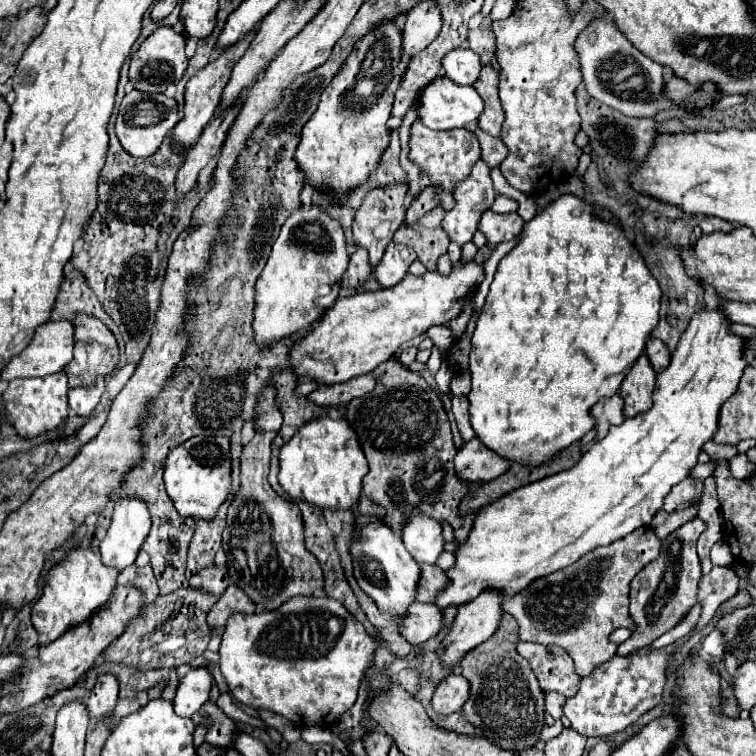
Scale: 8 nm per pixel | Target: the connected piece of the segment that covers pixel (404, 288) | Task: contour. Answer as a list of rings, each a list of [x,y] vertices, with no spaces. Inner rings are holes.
[[[457,261],[449,275],[437,271],[427,271],[423,277],[405,275],[395,287],[375,293],[357,291],[351,297],[337,299],[333,309],[327,309],[317,327],[303,341],[295,343],[291,351],[291,365],[299,377],[311,377],[323,385],[333,383],[313,391],[309,399],[321,407],[347,405],[351,399],[373,391],[375,379],[371,371],[389,361],[401,345],[427,333],[429,327],[447,325],[451,319],[459,317],[465,303],[473,301],[473,293],[479,289],[483,277],[483,265]]]

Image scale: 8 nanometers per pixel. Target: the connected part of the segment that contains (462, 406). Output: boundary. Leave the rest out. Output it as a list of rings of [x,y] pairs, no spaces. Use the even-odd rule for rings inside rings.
[[[453,397],[453,415],[455,415],[455,421],[457,421],[457,429],[461,433],[461,439],[463,441],[469,441],[475,437],[471,425],[469,425],[469,413],[467,413],[467,407],[469,407],[469,401],[467,397]]]

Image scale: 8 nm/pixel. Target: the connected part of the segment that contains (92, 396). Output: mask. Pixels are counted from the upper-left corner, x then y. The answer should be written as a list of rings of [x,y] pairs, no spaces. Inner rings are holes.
[[[95,379],[93,387],[75,387],[67,395],[69,407],[81,417],[89,417],[97,407],[103,391],[105,391],[105,379]]]

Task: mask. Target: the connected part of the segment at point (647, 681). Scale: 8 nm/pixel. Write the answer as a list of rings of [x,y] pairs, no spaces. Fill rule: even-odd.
[[[647,647],[629,657],[613,657],[593,671],[593,675],[581,679],[581,689],[575,697],[565,701],[563,715],[571,721],[571,729],[585,737],[609,737],[631,723],[635,723],[643,713],[653,709],[663,695],[665,669],[669,663],[673,647],[663,647],[659,651],[649,651]]]

